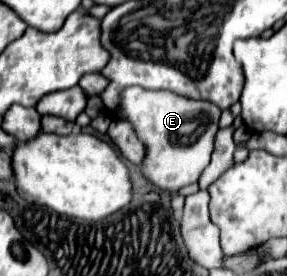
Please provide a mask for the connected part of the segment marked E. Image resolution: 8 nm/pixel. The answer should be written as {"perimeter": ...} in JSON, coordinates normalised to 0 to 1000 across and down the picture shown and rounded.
{"perimeter":[[[463,312],[422,333],[422,420],[463,457],[477,500],[505,522],[512,558],[491,594],[491,630],[533,674],[617,696],[693,652],[735,580],[742,507],[763,471],[770,399],[756,399],[749,377],[728,377],[728,362],[659,362],[589,326],[505,326]]]}

